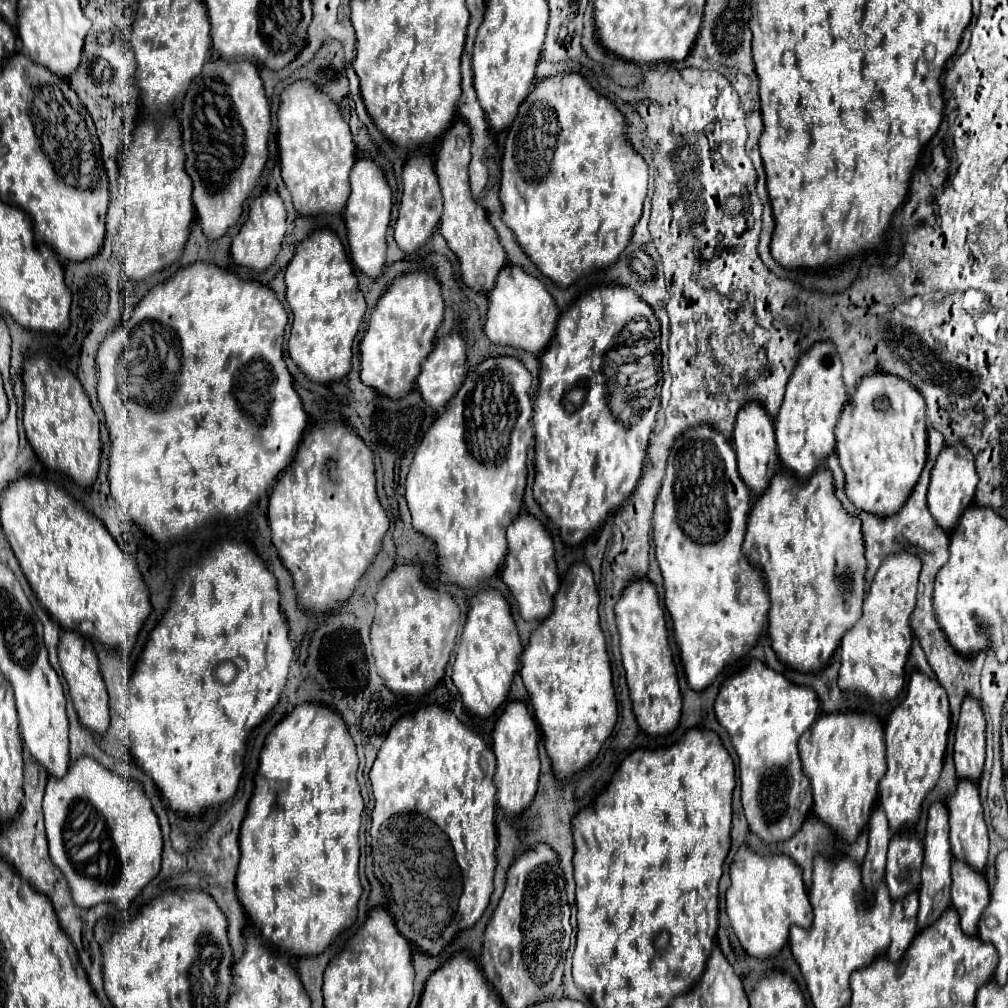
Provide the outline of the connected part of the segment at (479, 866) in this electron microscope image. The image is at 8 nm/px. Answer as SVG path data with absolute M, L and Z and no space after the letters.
M428 705L400 717L390 727L370 769L376 801L370 829L374 875L386 889L386 905L398 931L426 953L440 953L458 931L470 929L488 907L496 867L494 769L496 759L492 759L492 749L484 739L440 705Z

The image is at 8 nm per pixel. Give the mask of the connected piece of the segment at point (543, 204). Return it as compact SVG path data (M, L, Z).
M556 73L552 77L540 79L534 85L534 91L518 107L518 115L514 119L514 125L510 127L510 131L506 135L504 155L502 155L500 201L502 201L502 207L504 207L506 225L514 231L514 235L516 235L518 243L522 245L524 253L542 271L542 275L546 275L548 279L552 279L560 287L568 287L578 275L582 275L586 271L592 271L592 269L612 265L618 259L618 255L626 249L626 245L632 237L634 225L638 223L638 219L642 215L642 203L646 199L646 187L648 187L648 165L646 165L644 157L628 141L626 117L618 111L618 107L608 97L604 97L596 89L592 89L592 85L586 81L586 77L582 77L578 73Z

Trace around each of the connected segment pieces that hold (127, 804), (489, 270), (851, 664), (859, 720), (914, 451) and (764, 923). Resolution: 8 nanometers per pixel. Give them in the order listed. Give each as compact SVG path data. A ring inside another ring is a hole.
M92 757L74 761L64 779L48 779L44 819L50 857L68 879L78 907L88 909L106 901L128 905L160 871L162 835L144 787L136 779L128 781L102 767Z
M456 119L450 125L450 129L442 135L436 157L436 175L440 179L440 189L444 197L440 233L444 235L448 247L460 259L462 281L474 291L490 291L498 271L504 267L506 253L498 241L496 229L490 225L488 213L470 195L468 163L470 163L470 127L462 119Z
M906 551L888 555L882 561L882 565L880 565L880 569L870 585L870 591L864 599L862 617L852 629L846 631L842 645L840 645L840 653L842 653L842 667L840 667L840 675L838 675L840 689L850 691L850 693L858 693L858 695L868 695L874 701L894 699L902 691L904 663L906 663L906 657L908 657L908 651L912 645L912 629L910 629L908 619L916 607L918 575L920 575L920 559L916 555L906 553Z
M856 711L822 713L810 731L800 737L798 751L804 773L812 783L814 815L838 831L844 841L854 843L870 819L878 797L878 783L886 771L884 727L880 719Z
M872 373L872 375L866 375L866 377L860 379L854 395L850 397L850 401L848 401L848 403L844 405L844 409L842 409L842 415L840 415L838 425L836 425L836 431L834 431L834 433L836 433L836 455L838 455L838 459L840 459L840 467L842 467L844 475L846 475L846 495L848 495L848 499L850 499L858 509L864 509L864 511L868 511L868 513L882 515L882 517L894 515L898 509L902 509L902 505L906 503L908 495L912 493L912 489L914 489L914 485L916 485L916 481L918 481L918 477L920 477L920 473L922 473L924 461L926 461L926 417L918 417L918 415L922 415L924 411L926 411L924 407L918 409L918 391L916 391L908 381L904 381L904 379L896 377L896 375L888 375L888 373Z
M742 845L730 863L732 885L726 893L726 913L732 929L752 957L766 959L776 955L788 941L792 923L808 929L812 925L812 907L802 881L800 867L786 855L760 855L748 845Z

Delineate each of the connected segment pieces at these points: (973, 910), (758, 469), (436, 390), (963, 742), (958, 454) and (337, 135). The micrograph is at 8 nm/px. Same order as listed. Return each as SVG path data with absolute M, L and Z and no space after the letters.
M952 861L952 905L960 915L960 927L968 933L976 933L978 919L990 901L990 887L982 873L970 869L964 861Z
M744 405L736 417L736 427L734 427L734 437L732 437L732 445L736 447L736 455L738 455L738 471L742 475L742 479L746 481L746 485L750 487L750 491L754 491L756 495L760 495L766 485L770 483L772 475L776 473L776 465L778 465L778 451L776 451L776 437L774 437L774 421L772 417L766 413L766 409L762 409L762 405Z
M450 333L436 341L434 349L422 363L416 383L418 383L418 389L420 389L426 405L430 405L434 411L442 411L446 407L446 403L458 393L464 377L466 377L466 343L458 333Z
M974 697L962 701L962 711L956 727L954 761L958 777L978 779L984 767L984 713Z
M954 443L954 445L946 445L934 467L930 473L930 487L928 487L928 509L934 517L934 521L944 529L944 531L952 531L954 525L958 523L958 517L962 515L962 511L972 505L974 501L974 491L978 485L978 475L974 469L974 457L972 451L962 443Z
M310 79L288 85L278 107L278 151L282 181L292 193L298 213L340 213L346 207L350 189L348 175L354 163L356 145L338 105Z

